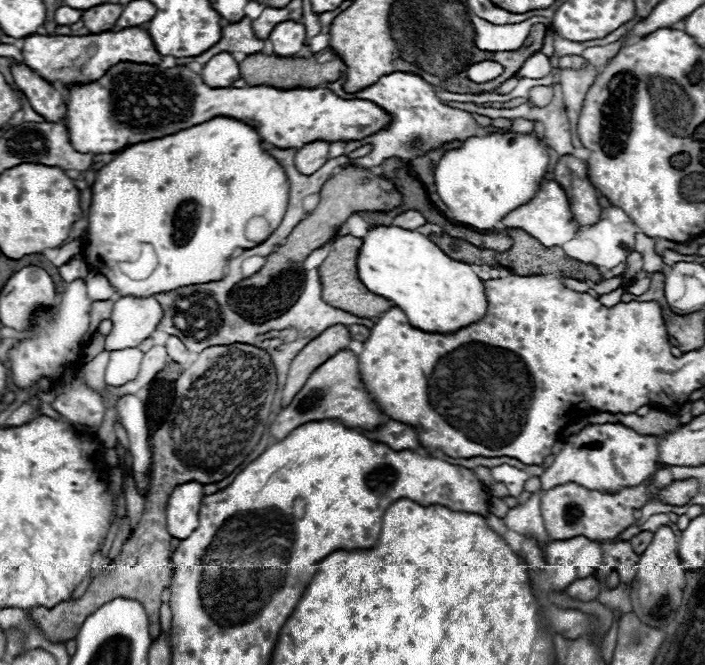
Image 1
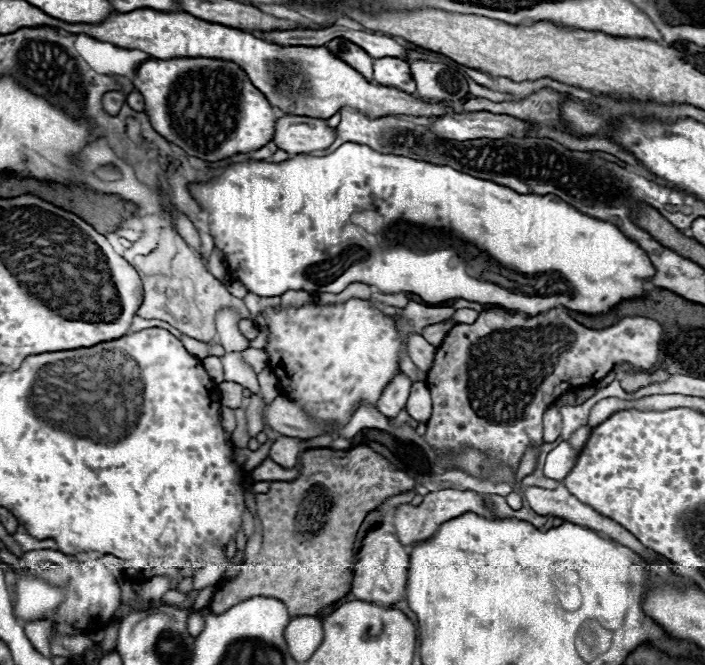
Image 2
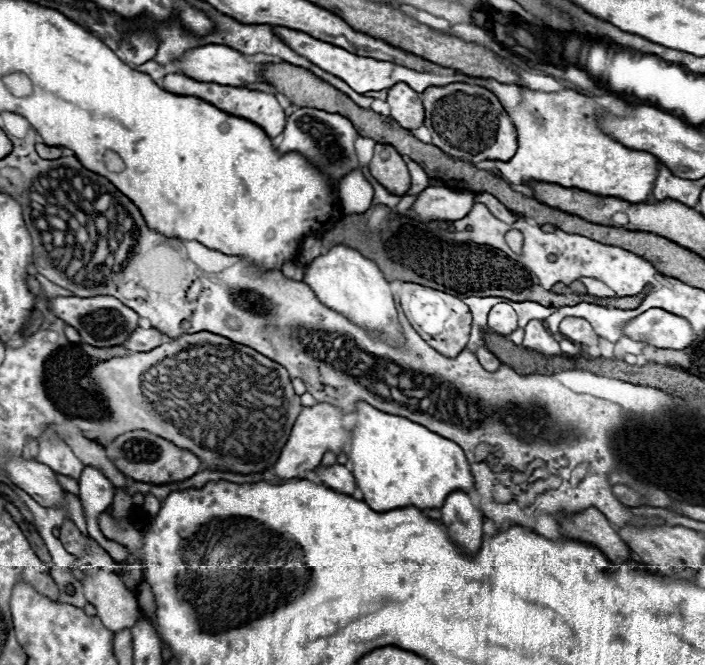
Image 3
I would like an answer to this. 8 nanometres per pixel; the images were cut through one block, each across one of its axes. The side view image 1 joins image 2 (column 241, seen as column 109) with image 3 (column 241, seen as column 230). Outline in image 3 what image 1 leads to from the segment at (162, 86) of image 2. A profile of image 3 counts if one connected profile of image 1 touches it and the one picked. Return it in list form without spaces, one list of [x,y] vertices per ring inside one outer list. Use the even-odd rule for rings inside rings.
[[[168,74],[164,78],[164,88],[172,94],[178,94],[178,96],[196,96],[196,98],[216,106],[222,112],[228,112],[228,114],[238,116],[238,118],[246,118],[252,124],[260,126],[266,132],[266,136],[270,136],[270,138],[276,138],[278,134],[282,134],[284,124],[286,124],[284,108],[278,104],[274,94],[264,94],[264,92],[256,92],[256,90],[248,90],[248,88],[220,86],[220,84],[212,84],[212,82],[198,82],[198,80],[184,76],[184,74]]]

